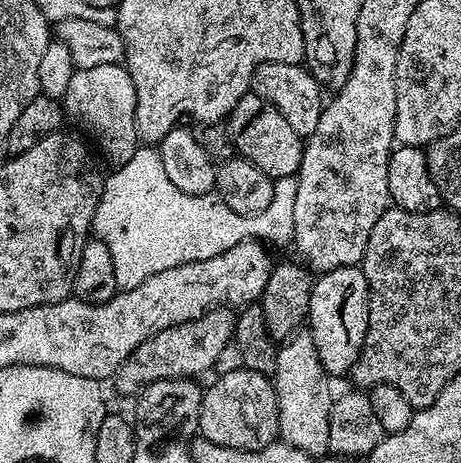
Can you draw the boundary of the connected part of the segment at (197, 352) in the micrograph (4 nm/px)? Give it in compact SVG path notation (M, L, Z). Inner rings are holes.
M219 307L209 309L204 315L200 315L196 319L192 319L188 323L180 323L176 327L168 327L164 331L160 331L156 335L152 335L148 339L144 339L144 343L140 343L140 347L136 347L126 357L121 358L120 364L117 366L118 374L114 377L114 385L122 393L133 393L138 395L145 390L146 386L158 380L172 380L174 378L191 378L198 379L201 373L206 373L218 360L222 357L222 352L227 348L231 348L234 340L234 322L236 313L233 308Z

